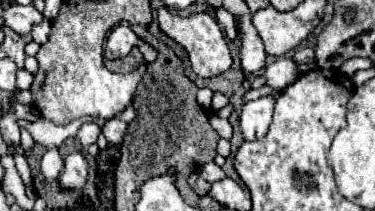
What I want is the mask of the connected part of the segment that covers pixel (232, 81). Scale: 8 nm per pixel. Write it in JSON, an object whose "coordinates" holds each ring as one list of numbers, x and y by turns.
{"coordinates":[[231,42,229,46,233,58,233,64,231,64,231,68,229,68,227,72,219,74,219,76,213,76,213,78,209,78,209,80,203,80,203,78,193,80,197,82,197,86,209,86,213,92,221,92,221,94,225,94,227,98,231,98,231,96,233,96,233,92,237,92,237,90,243,86,240,49,234,42]]}

